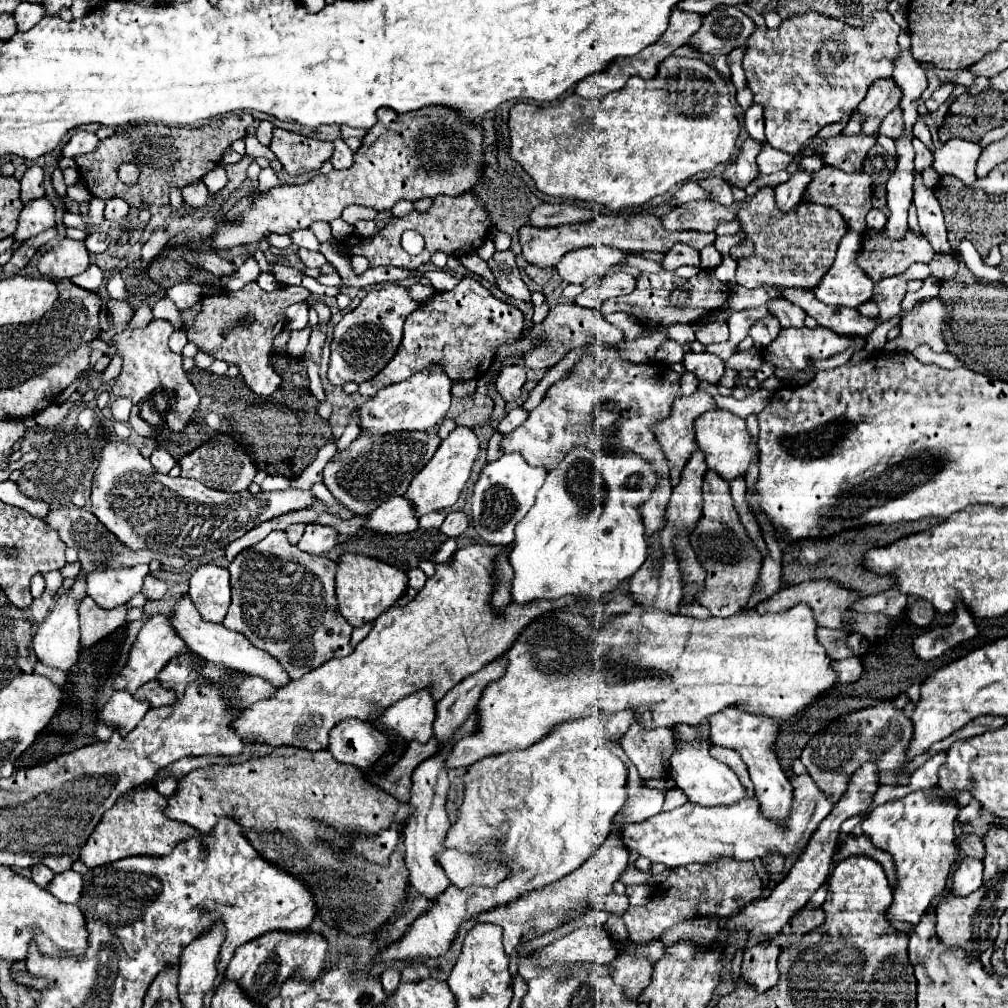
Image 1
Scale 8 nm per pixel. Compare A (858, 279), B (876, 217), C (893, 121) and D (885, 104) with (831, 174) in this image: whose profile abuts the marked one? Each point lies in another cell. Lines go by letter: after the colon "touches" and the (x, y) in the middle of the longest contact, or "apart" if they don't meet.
A: touches (855, 231)
B: touches (865, 217)
C: apart
D: apart

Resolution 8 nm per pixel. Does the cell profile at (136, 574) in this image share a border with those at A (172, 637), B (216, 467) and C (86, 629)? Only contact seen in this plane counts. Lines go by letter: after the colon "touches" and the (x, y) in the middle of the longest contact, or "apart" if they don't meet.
A: apart
B: apart
C: touches (102, 606)

